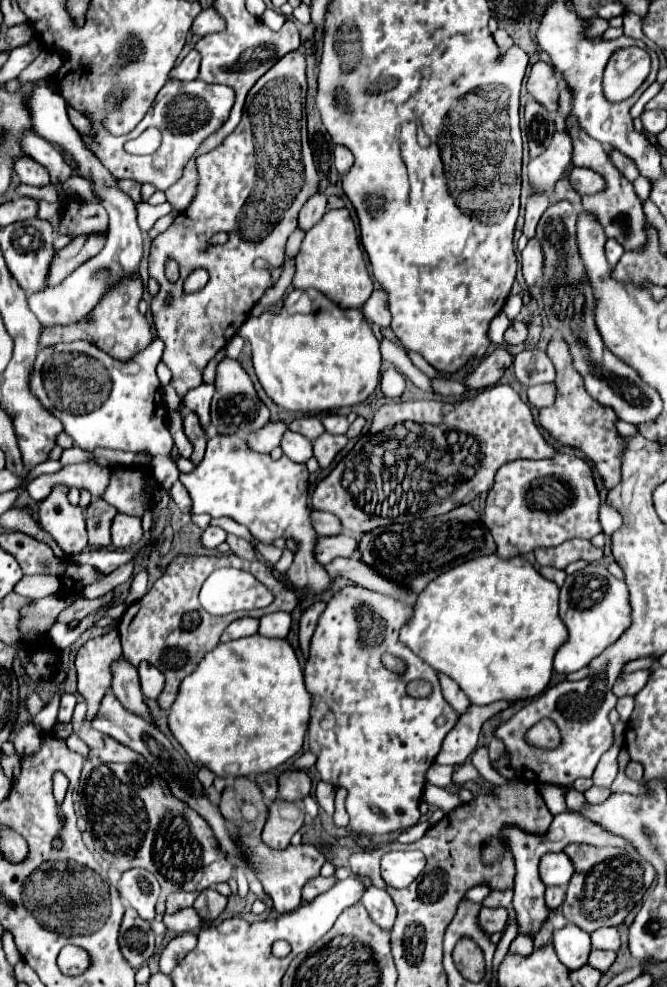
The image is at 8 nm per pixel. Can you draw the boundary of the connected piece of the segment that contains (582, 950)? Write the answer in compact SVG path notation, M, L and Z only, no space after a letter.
M567 924L563 930L555 932L553 944L559 960L569 970L579 970L587 964L587 956L591 954L591 938L575 924Z

